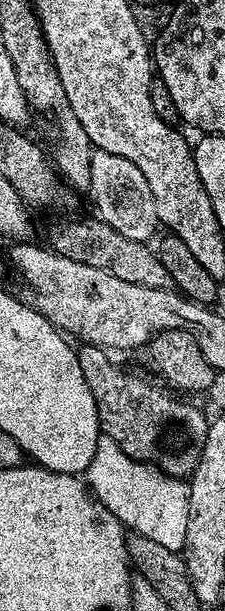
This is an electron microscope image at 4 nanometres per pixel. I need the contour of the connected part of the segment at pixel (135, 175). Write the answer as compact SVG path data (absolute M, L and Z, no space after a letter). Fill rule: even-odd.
M92 151L91 165L91 187L89 195L95 203L98 219L104 220L117 234L125 234L125 238L134 240L150 241L155 228L160 227L157 218L157 206L153 206L153 193L149 190L149 182L145 182L145 174L129 162L129 158L120 158L117 154L108 152Z

